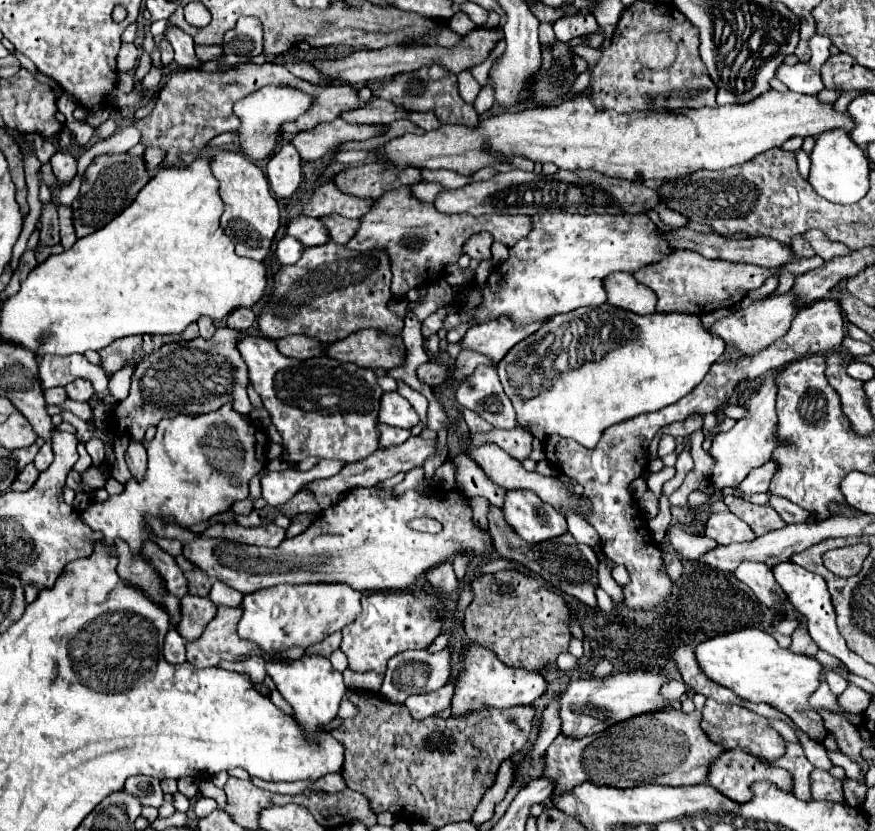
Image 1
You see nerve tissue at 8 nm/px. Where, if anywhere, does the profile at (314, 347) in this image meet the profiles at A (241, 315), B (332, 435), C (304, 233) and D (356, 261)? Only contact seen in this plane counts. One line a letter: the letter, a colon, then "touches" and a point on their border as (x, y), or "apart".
A: apart
B: touches (294, 357)
C: apart
D: touches (302, 335)

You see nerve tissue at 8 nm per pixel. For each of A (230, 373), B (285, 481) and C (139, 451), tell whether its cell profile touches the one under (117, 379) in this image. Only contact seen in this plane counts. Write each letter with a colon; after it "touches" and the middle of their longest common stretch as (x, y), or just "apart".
A: touches (130, 384)
B: apart
C: apart

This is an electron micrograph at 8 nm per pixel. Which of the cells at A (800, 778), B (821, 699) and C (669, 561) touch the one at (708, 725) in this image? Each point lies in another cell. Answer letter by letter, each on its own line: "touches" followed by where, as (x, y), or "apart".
A: touches (779, 756)
B: apart
C: apart

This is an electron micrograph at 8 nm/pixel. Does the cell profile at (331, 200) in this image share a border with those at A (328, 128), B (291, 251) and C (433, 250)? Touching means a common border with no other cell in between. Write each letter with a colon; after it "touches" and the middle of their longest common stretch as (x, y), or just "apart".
A: apart
B: apart
C: touches (367, 210)

